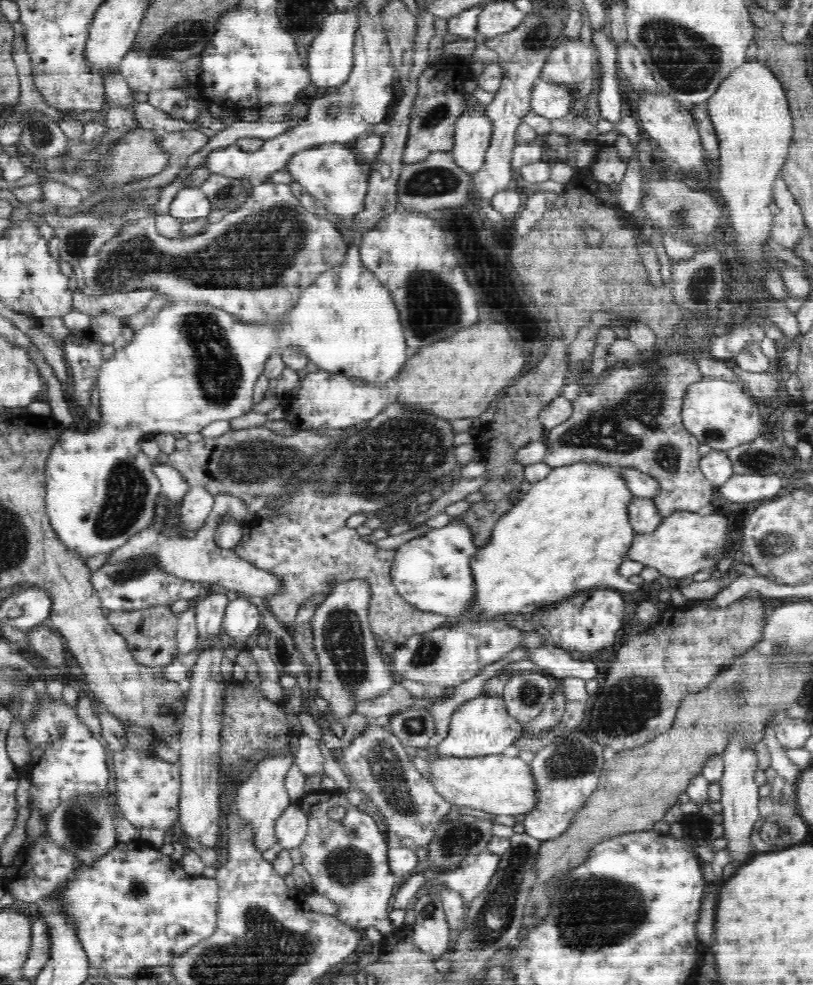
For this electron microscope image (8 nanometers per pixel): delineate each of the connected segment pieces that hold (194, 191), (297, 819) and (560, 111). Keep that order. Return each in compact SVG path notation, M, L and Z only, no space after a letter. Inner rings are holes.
M186 187L177 192L169 208L169 214L172 217L190 220L209 216L213 204L201 187Z
M290 804L280 814L274 826L278 847L281 850L295 849L302 844L308 831L306 815L298 804Z
M537 80L529 92L530 111L546 120L569 114L570 93L555 84Z

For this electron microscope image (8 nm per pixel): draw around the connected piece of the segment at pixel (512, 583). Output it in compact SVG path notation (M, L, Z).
M578 460L552 468L546 478L531 483L524 498L498 519L493 540L473 560L479 606L468 618L535 615L537 610L546 608L555 600L594 586L634 592L637 587L619 573L620 563L627 557L637 536L629 517L630 504L637 496L630 490L625 470L621 465Z

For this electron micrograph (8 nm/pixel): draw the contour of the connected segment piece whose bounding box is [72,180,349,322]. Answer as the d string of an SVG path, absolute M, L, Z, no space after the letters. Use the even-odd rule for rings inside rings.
M266 180L255 183L247 199L237 209L210 224L210 228L196 238L164 238L156 231L156 214L152 211L134 224L122 225L92 256L74 266L75 290L94 297L156 285L158 292L172 295L172 302L208 303L236 314L242 320L275 321L321 272L345 263L349 242L342 237L337 223L326 216L307 212L287 184Z

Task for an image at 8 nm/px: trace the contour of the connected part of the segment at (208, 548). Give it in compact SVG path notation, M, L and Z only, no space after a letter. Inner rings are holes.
M218 491L215 494L215 503L213 509L209 512L206 523L193 536L186 538L165 538L161 536L155 523L147 524L144 528L137 530L122 546L116 547L110 561L112 563L118 559L127 559L134 555L142 555L146 552L150 555L158 556L161 560L162 567L174 575L196 582L209 582L218 584L227 590L243 592L246 595L254 595L265 598L277 587L277 580L267 572L252 566L249 562L242 560L230 548L222 548L216 543L213 526L217 518L222 513L230 513L234 517L244 519L248 513L248 503L242 501L242 497L230 493L230 491Z

